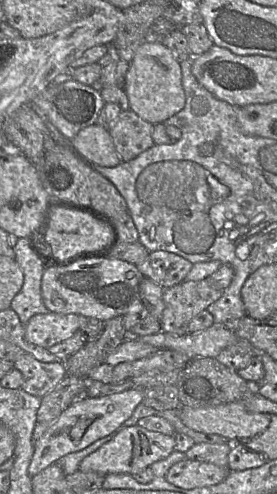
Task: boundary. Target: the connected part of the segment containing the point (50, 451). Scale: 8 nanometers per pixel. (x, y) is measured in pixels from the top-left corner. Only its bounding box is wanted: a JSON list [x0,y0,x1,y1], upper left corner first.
[28,387,143,477]

